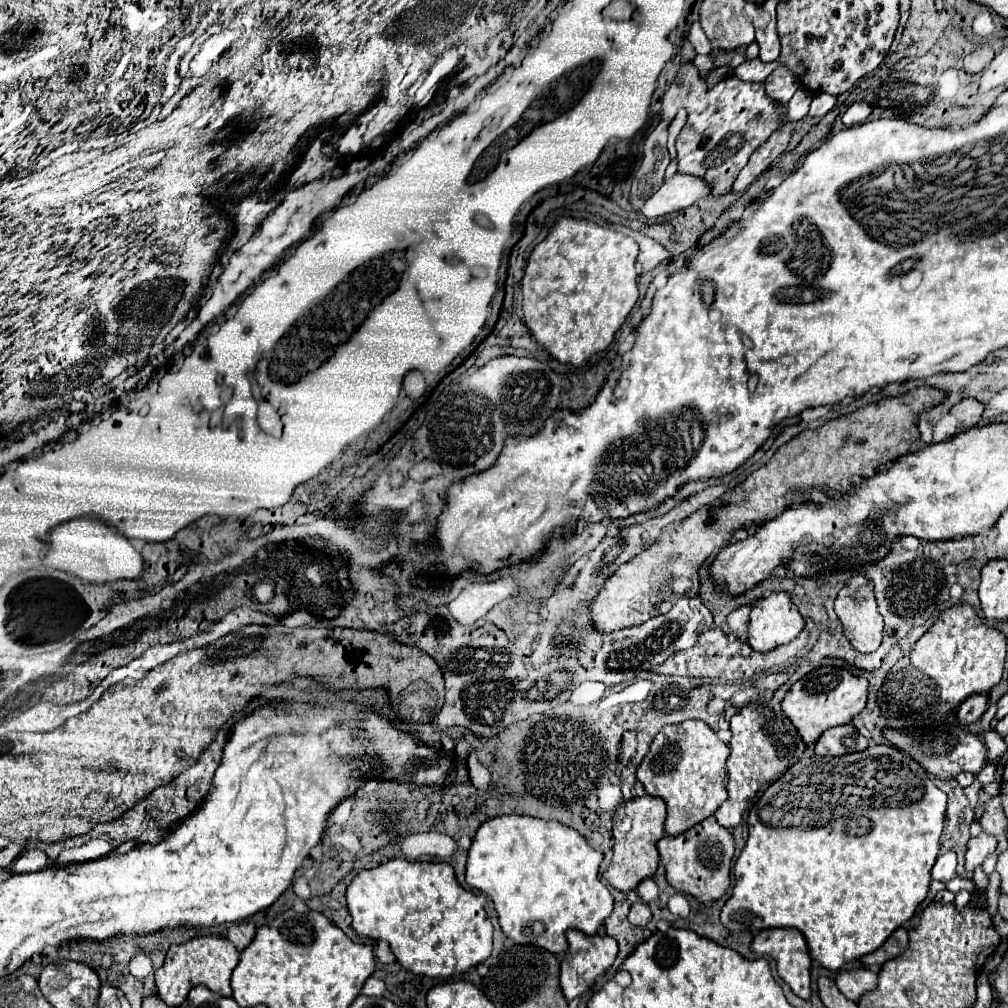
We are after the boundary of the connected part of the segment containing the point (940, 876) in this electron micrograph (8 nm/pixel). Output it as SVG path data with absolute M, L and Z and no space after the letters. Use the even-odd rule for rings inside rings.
M942 852L932 868L932 880L938 880L942 884L948 884L956 876L956 854L954 852Z

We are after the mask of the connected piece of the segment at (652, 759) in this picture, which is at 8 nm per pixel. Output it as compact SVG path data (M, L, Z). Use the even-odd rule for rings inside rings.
M686 720L682 724L672 724L662 728L648 754L636 770L638 782L642 782L646 794L662 798L668 806L666 834L678 836L702 820L714 816L718 806L728 798L728 760L730 748L718 740L716 732L702 720Z

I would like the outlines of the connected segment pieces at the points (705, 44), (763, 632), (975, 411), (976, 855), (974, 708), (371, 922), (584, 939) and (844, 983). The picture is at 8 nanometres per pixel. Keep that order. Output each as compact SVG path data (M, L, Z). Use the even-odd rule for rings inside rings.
M694 22L694 24L692 24L688 38L690 38L690 42L692 42L696 54L710 54L710 52L712 52L712 44L710 44L708 36L704 34L700 22Z
M778 592L776 596L758 600L750 614L748 644L758 652L768 652L792 642L806 626L800 610L792 606L788 592Z
M964 398L950 410L950 414L954 414L958 420L958 432L974 428L980 422L982 412L984 412L984 404L976 398Z
M978 834L970 838L966 850L966 864L964 864L966 872L974 874L974 870L982 866L990 854L994 854L994 850L996 850L996 838L990 838L988 834Z
M976 694L976 696L970 696L966 698L966 702L962 702L958 706L958 722L962 726L970 726L974 724L976 720L980 720L980 716L986 712L988 708L988 696L984 694Z
M392 858L388 860L386 864L382 866L376 866L376 868L370 868L370 870L362 870L354 880L352 884L348 886L346 890L346 900L348 900L348 910L350 910L350 916L352 916L352 928L360 934L360 936L368 936L368 938L376 938L376 940L386 940L392 948L392 954L396 956L396 960L406 968L410 970L412 974L418 974L418 976L428 976L428 978L440 978L440 980L448 980L452 976L458 976L458 974L464 974L468 968L472 966L478 966L482 964L488 956L490 956L490 950L492 950L492 922L488 920L486 916L486 896L482 894L472 894L468 890L464 890L458 882L456 882L456 876L454 876L454 868L448 864L448 862L408 862L404 858Z
M568 930L566 938L568 938L570 948L568 948L568 962L562 962L560 986L566 1000L574 1000L582 996L596 982L596 978L614 964L618 956L618 942L612 936L598 936L598 934L588 936L588 934L582 934L580 930Z
M868 968L844 970L836 976L836 986L842 990L842 994L846 994L848 1000L858 1002L862 998L862 994L876 990L878 976Z

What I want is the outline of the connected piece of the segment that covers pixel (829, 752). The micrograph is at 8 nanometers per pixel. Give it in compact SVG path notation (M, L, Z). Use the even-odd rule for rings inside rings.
M844 724L826 730L816 742L816 754L820 756L846 756L850 752L862 752L868 748L868 740L856 730L854 724Z

